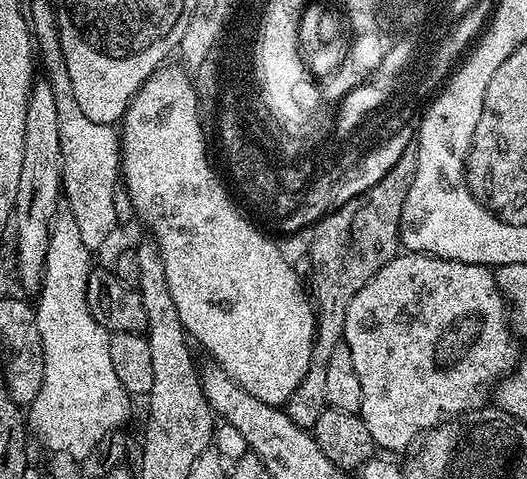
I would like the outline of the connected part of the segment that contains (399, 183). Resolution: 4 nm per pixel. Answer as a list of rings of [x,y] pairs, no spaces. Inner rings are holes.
[[[414,144],[405,147],[404,154],[377,184],[331,209],[310,230],[311,281],[315,283],[313,301],[317,306],[315,342],[309,355],[309,371],[305,371],[305,379],[301,379],[297,391],[293,391],[285,406],[289,419],[296,421],[303,429],[310,430],[315,426],[323,410],[328,408],[325,378],[329,355],[343,339],[345,311],[353,295],[357,295],[357,291],[361,291],[361,287],[365,287],[365,283],[369,283],[369,279],[373,279],[373,275],[377,275],[377,271],[381,271],[381,267],[385,267],[400,252],[401,207],[405,207],[405,195],[409,195],[409,187],[415,178],[418,158],[419,150]]]

